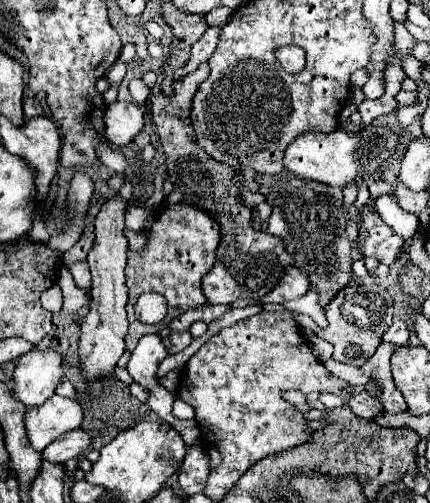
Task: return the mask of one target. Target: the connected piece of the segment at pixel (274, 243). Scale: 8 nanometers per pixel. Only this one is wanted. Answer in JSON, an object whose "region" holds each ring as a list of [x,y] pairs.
{"region":[[[201,63],[197,71],[185,75],[179,81],[173,81],[173,95],[165,95],[163,91],[149,97],[151,101],[151,119],[155,123],[159,141],[165,151],[167,179],[173,183],[173,191],[165,197],[161,205],[187,203],[211,215],[211,219],[219,225],[221,243],[217,249],[217,263],[213,271],[203,277],[203,293],[211,305],[233,303],[237,299],[261,301],[269,291],[285,275],[287,267],[293,267],[293,255],[287,253],[283,241],[271,233],[255,231],[251,227],[251,209],[243,199],[243,183],[241,173],[229,165],[223,165],[209,157],[201,145],[197,143],[193,125],[191,125],[191,105],[197,93],[199,83],[209,77],[209,65]]]}

